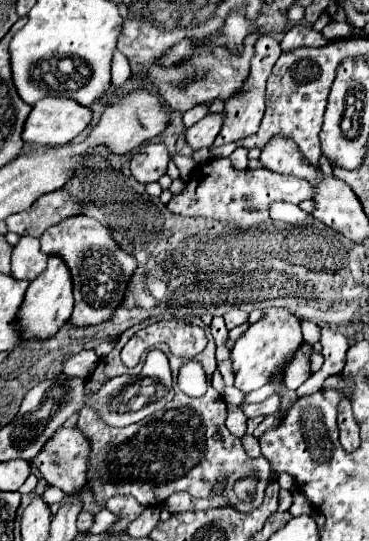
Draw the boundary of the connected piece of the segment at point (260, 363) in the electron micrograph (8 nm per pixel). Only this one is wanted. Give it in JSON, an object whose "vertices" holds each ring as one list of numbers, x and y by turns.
{"vertices":[[265,308,265,318,251,324,249,330,235,342,235,348,231,350,235,388,239,388,243,394,261,388,271,380,271,374,285,362,285,358,293,354,301,344,303,336,299,320,285,308]]}

